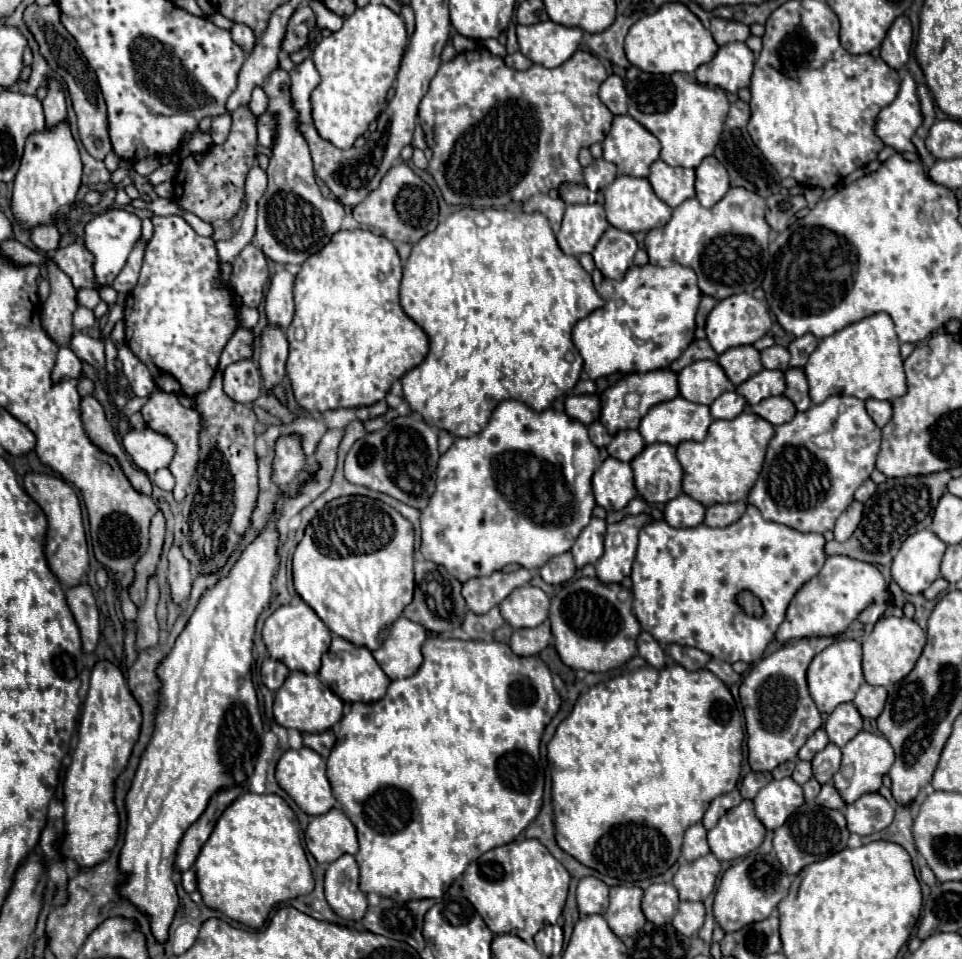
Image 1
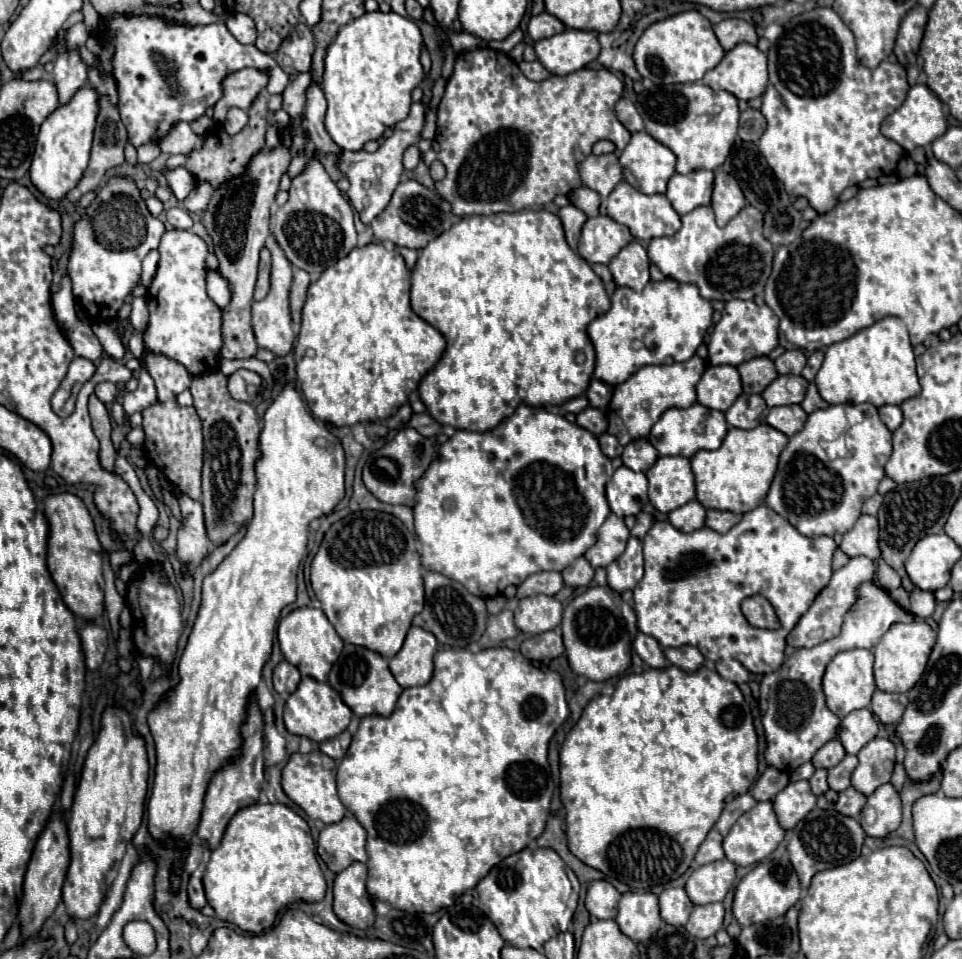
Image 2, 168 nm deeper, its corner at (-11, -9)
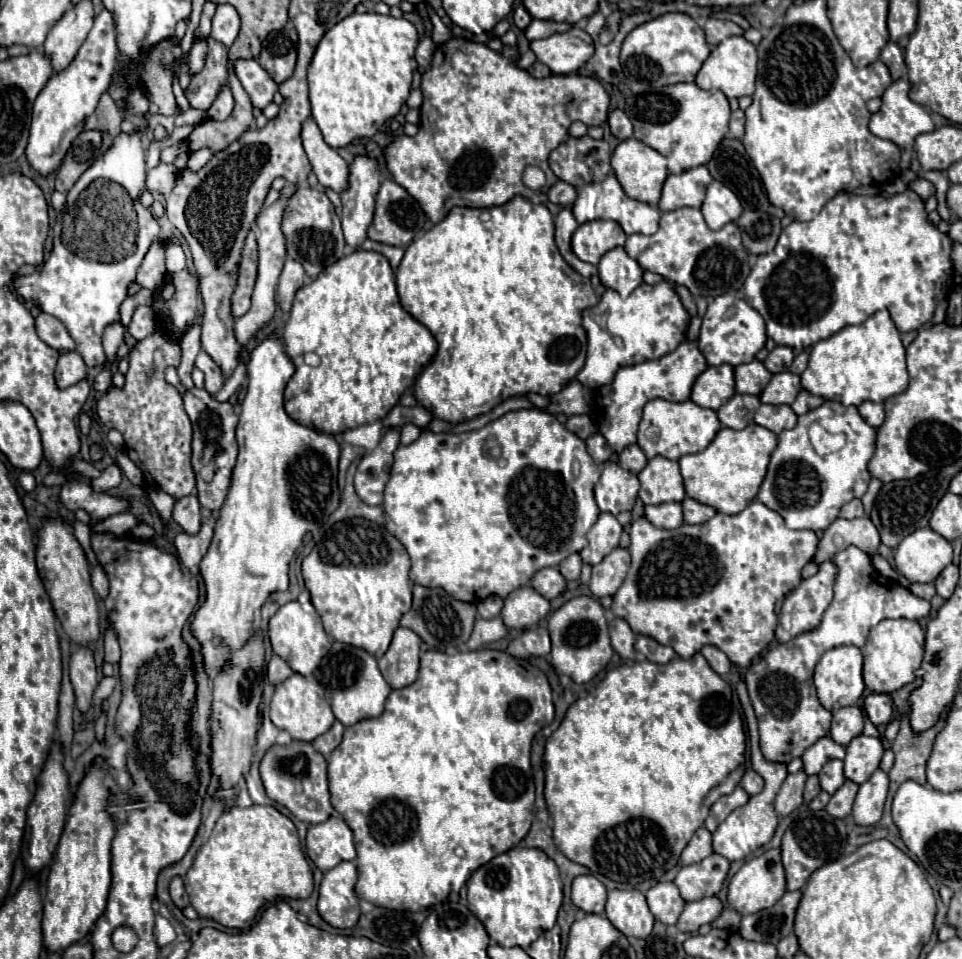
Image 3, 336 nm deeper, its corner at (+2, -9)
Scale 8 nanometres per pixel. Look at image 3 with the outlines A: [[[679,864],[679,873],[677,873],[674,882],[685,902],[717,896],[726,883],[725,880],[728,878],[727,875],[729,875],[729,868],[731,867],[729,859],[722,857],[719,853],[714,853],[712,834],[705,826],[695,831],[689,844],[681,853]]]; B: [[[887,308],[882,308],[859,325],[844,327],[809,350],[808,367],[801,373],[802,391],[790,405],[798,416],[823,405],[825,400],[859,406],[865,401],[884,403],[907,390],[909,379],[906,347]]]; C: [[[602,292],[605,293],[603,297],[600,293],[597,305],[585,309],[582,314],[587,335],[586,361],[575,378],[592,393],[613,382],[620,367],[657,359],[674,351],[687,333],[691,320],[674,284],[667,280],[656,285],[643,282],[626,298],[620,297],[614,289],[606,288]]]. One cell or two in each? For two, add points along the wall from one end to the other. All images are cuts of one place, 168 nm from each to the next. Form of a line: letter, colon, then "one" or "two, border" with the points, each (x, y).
A: two, border (713, 853), (698, 862), (680, 865)
B: two, border (802, 390), (806, 389), (825, 399)
C: one

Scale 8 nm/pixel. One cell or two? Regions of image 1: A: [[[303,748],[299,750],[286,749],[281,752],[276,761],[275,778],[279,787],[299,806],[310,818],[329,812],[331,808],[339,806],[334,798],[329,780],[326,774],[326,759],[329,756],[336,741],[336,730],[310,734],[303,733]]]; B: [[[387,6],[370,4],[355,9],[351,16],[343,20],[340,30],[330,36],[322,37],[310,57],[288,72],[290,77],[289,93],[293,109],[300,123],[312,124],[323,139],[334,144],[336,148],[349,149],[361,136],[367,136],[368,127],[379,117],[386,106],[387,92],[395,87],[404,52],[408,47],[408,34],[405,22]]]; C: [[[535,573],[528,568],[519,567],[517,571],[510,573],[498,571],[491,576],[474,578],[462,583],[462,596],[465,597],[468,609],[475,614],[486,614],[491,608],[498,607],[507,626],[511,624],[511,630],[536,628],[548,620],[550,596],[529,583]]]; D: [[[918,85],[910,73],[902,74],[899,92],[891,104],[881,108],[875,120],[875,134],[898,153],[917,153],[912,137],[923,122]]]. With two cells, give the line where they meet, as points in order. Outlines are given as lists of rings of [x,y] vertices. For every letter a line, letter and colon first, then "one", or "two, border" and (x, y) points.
A: two, border (304, 745), (314, 749), (325, 759)
B: two, border (310, 57), (319, 76), (317, 85), (310, 93), (312, 123)
C: two, border (528, 583), (513, 589), (498, 606)
D: one

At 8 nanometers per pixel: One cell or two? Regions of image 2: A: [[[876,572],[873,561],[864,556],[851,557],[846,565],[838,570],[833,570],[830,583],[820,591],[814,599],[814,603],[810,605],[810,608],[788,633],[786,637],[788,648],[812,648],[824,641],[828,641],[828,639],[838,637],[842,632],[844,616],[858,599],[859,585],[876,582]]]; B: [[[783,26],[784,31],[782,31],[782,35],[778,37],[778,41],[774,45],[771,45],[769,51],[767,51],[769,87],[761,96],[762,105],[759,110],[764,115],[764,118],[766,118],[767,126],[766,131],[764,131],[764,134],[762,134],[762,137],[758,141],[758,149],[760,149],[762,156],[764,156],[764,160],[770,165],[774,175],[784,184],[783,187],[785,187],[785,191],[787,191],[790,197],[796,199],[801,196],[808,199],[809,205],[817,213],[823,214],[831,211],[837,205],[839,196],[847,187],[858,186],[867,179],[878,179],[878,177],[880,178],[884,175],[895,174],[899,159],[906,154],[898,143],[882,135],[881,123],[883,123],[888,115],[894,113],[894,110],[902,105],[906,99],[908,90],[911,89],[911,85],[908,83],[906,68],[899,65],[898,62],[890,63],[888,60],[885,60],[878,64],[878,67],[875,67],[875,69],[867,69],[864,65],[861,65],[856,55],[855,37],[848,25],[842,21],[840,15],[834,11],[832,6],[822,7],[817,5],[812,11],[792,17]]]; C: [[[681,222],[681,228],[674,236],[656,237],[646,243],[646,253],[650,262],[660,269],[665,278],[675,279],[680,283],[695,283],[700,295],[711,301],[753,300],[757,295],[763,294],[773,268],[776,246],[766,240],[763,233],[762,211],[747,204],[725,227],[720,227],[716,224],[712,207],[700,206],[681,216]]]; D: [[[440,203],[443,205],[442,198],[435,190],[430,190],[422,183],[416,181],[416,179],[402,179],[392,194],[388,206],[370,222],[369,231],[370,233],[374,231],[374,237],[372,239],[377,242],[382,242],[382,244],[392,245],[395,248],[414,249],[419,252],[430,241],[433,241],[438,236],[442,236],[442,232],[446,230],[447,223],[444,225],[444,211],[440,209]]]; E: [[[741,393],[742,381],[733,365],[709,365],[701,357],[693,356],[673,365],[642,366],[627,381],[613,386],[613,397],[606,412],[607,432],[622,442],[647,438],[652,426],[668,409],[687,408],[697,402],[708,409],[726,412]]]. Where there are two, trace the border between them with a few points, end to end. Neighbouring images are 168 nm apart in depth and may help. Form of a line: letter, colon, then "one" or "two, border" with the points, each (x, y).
A: one
B: one
C: one
D: one
E: two, border (707, 364), (695, 385), (697, 401)

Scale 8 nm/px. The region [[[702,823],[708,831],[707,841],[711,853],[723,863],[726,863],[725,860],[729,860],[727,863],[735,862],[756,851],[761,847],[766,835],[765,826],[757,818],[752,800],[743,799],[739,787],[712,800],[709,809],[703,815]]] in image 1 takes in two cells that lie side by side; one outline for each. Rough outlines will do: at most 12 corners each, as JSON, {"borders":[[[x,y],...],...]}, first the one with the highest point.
{"borders":[[[739,787],[717,796],[703,815],[703,827],[714,828],[721,816],[743,800]],[[744,799],[708,830],[717,859],[760,848],[765,826]]]}

